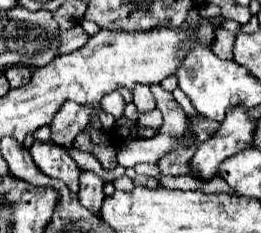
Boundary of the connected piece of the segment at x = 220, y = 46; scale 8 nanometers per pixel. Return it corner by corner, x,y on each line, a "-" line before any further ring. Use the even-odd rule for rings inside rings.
221,26
217,27
215,40
210,46
212,52
222,60
232,60
235,37
236,34

